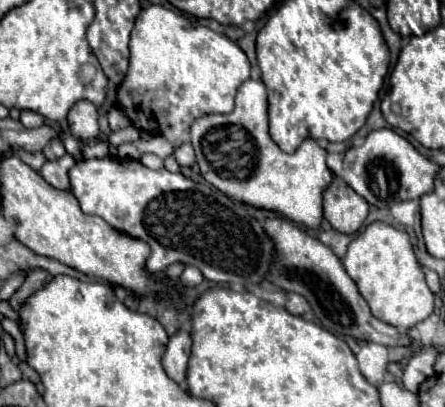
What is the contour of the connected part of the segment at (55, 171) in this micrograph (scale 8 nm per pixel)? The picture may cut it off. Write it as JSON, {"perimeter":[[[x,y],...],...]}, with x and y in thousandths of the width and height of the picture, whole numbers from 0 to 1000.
{"perimeter":[[[144,381],[130,396],[103,396],[85,420],[90,435],[126,464],[153,464],[153,415],[166,405],[166,386]]]}

